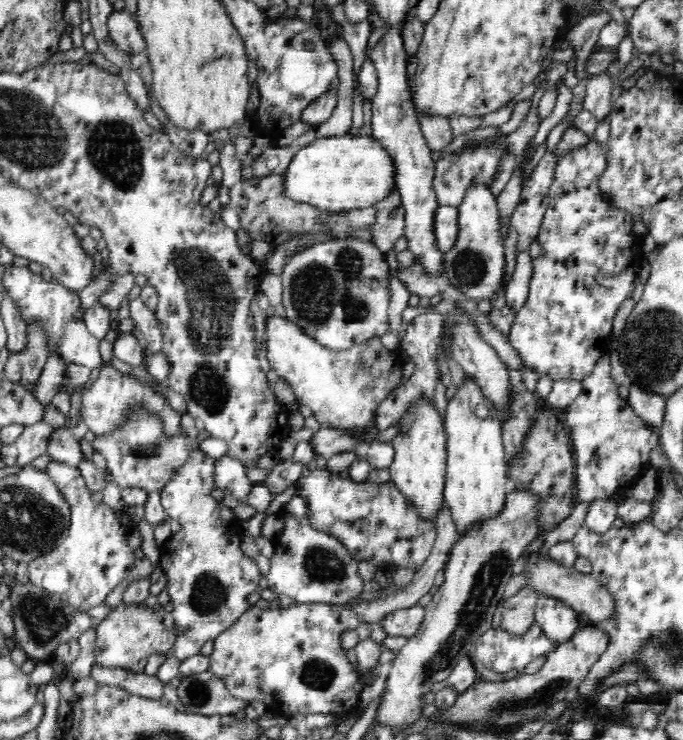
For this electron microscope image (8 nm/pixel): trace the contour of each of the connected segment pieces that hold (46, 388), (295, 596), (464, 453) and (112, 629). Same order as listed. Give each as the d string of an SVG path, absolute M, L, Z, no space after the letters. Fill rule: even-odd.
M49 354L45 362L43 371L39 376L34 397L43 404L50 404L53 397L59 392L59 387L64 378L64 370L68 363L60 359L60 355Z
M294 495L277 515L283 520L283 528L274 541L274 554L269 558L270 569L266 577L269 588L274 593L278 593L278 595L283 594L291 598L296 604L323 603L346 605L354 602L363 592L364 585L360 574L358 574L358 580L354 580L356 570L348 570L348 564L352 562L353 556L336 537L322 532L321 529L314 528L309 523L308 501L302 496Z
M468 378L448 402L443 418L443 427L448 434L443 495L459 536L476 521L498 516L506 502L506 494L511 489L506 474L508 458L505 455L501 424L497 409L482 395L482 390L475 380L472 382L472 378Z
M144 603L138 605L120 604L112 610L96 628L97 640L95 643L95 662L98 667L123 669L134 673L143 673L150 655L163 654L173 650L177 636L170 633L164 625L165 616L158 607L149 608Z

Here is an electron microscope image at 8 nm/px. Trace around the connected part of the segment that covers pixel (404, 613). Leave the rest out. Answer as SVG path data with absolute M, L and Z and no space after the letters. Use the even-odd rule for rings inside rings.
M415 605L386 614L386 618L380 624L389 636L403 637L408 640L422 628L425 618L425 608Z

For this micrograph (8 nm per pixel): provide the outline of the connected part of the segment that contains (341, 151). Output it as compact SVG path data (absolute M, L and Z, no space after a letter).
M373 136L318 138L290 162L283 178L284 195L335 214L374 206L396 188L395 167L390 159Z

